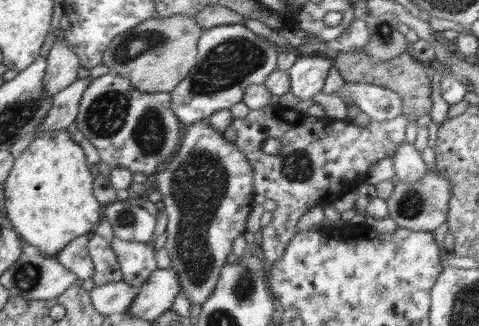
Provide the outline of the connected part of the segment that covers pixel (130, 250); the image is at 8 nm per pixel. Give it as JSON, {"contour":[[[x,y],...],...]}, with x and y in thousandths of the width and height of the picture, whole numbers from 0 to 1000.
{"contour":[[[238,721],[230,752],[251,810],[255,862],[269,874],[290,880],[328,822],[322,798],[324,767],[309,748],[255,739]]]}

